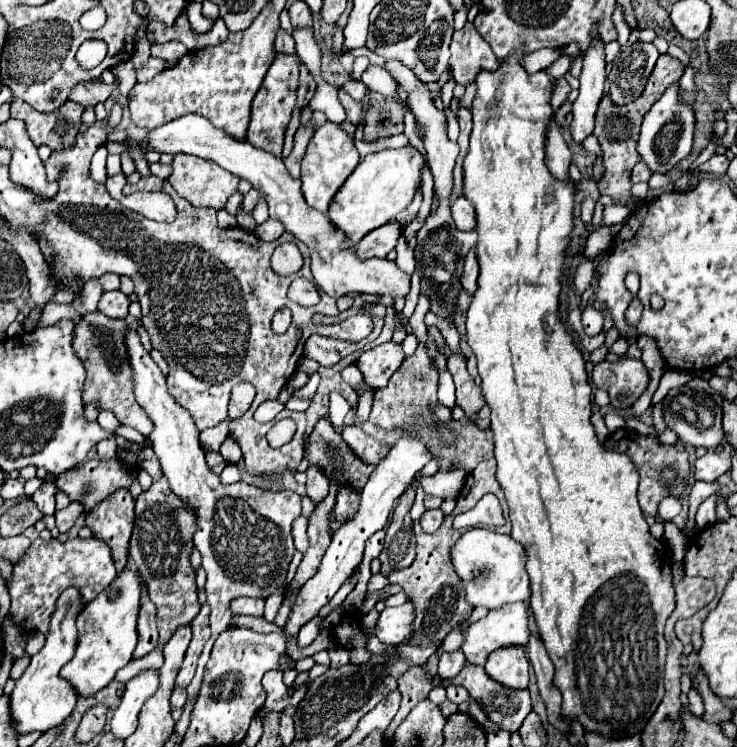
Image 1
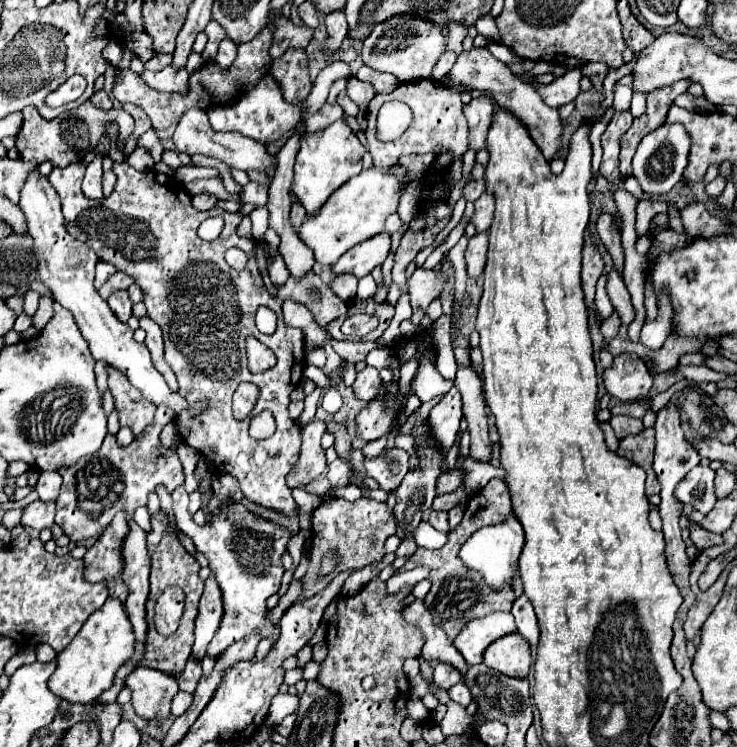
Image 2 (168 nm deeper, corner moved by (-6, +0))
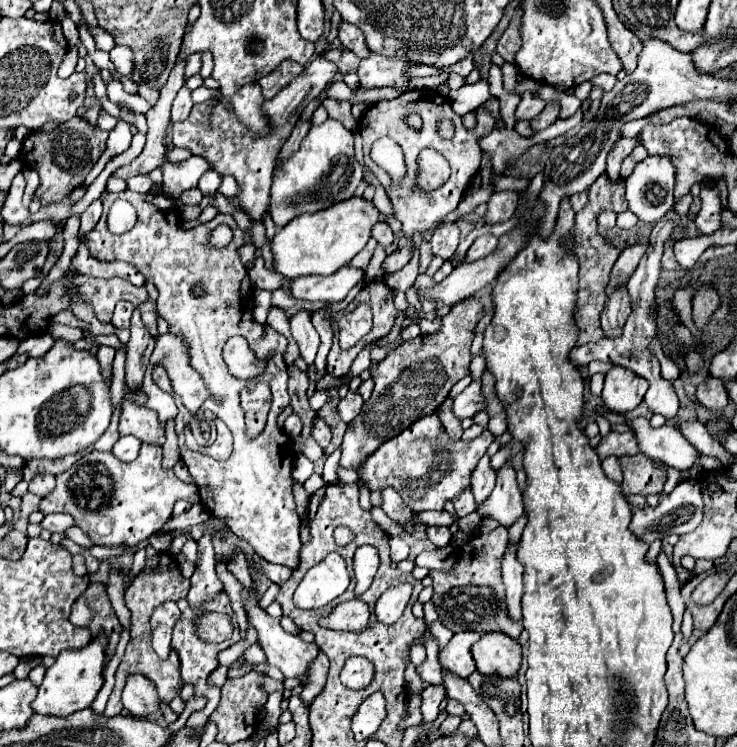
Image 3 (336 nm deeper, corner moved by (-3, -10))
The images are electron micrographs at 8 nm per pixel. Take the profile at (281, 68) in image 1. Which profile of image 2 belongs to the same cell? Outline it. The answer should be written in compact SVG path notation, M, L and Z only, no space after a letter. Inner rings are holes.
M267 74L259 82L259 86L255 86L255 90L251 90L251 94L243 94L235 106L215 108L215 110L209 110L207 114L209 114L209 122L211 122L213 130L235 130L247 138L263 142L265 146L277 142L285 132L289 132L301 120L299 106L295 106L283 98L283 90L271 74Z

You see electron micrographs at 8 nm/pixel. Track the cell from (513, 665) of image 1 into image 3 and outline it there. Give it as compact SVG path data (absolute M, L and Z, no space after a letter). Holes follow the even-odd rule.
M502 632L482 634L470 652L480 674L514 676L522 660L520 644Z

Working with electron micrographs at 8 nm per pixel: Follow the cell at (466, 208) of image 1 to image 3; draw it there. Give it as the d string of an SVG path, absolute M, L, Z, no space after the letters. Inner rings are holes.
M506 190L506 192L494 192L488 200L488 212L486 212L486 224L500 224L512 218L516 206L518 206L520 192L518 190Z

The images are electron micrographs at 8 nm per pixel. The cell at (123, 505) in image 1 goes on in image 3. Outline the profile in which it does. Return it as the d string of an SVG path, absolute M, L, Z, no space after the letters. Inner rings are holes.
M92 582L88 590L80 596L80 600L76 600L76 604L72 606L70 620L74 626L88 628L92 638L96 638L98 634L108 636L106 660L104 660L104 668L106 668L106 664L114 656L118 638L120 638L120 622L106 594L106 586L100 582Z

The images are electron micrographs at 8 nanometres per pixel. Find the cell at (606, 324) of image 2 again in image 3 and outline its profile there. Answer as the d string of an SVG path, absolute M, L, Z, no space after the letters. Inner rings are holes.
M620 284L618 288L614 288L612 294L608 294L604 312L600 316L602 328L604 328L608 338L620 334L620 330L624 328L630 312L632 312L632 300L630 300L628 288L626 288L626 284Z

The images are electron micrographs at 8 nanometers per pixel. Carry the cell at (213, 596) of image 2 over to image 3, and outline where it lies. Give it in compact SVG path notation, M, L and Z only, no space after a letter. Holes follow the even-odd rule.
M204 532L204 536L198 540L198 558L196 558L196 570L190 578L192 588L188 592L188 602L198 608L202 602L212 600L212 594L222 590L222 582L216 576L214 570L214 552L212 552L212 536Z

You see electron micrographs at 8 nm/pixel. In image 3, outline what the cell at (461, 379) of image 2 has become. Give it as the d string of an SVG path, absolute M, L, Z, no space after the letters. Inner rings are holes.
M482 456L480 464L476 466L476 472L472 474L472 494L478 506L490 496L496 482L496 472L490 468L488 462L490 462L490 456Z

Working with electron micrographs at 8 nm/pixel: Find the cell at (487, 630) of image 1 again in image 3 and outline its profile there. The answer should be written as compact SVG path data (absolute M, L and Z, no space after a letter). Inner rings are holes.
M460 632L454 634L452 640L440 650L438 662L442 670L456 674L458 678L468 678L476 666L470 654L470 646L480 638L480 632Z

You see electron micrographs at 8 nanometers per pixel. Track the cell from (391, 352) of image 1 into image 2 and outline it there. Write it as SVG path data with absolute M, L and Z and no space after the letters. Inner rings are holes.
M367 366L363 372L359 372L353 384L353 392L361 400L373 400L381 388L383 388L383 380L379 376L379 370L373 366Z

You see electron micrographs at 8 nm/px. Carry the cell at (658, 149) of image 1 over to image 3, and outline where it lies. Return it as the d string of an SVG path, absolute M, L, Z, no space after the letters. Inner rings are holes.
M660 156L646 158L626 178L628 208L642 222L658 222L674 206L674 166Z

